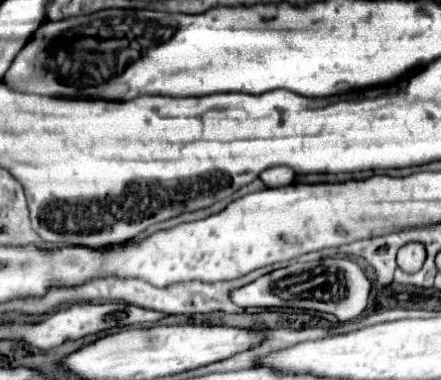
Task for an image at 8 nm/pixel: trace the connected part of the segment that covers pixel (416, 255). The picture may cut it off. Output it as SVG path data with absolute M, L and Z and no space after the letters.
M409 242L397 252L397 266L407 274L417 272L423 266L423 260L425 260L425 248L419 242Z

